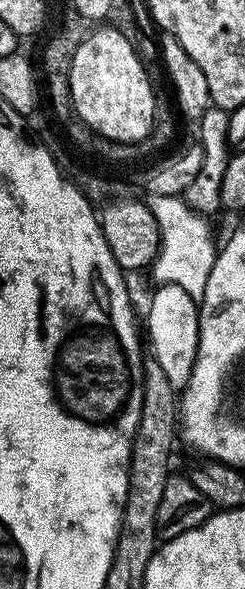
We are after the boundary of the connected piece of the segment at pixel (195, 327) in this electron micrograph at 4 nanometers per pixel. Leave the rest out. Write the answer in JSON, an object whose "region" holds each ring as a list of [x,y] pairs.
{"region":[[[168,283],[160,284],[155,290],[157,290],[150,303],[149,303],[149,309],[147,311],[147,331],[145,327],[145,333],[147,336],[147,333],[151,339],[151,345],[153,347],[153,351],[156,355],[153,355],[154,362],[157,362],[159,365],[161,365],[161,369],[165,372],[165,377],[168,378],[169,383],[173,385],[173,387],[176,389],[176,391],[182,391],[184,388],[187,387],[189,377],[192,376],[192,367],[196,363],[196,353],[199,349],[199,309],[198,309],[198,302],[196,301],[196,298],[194,296],[191,296],[189,293],[185,291],[185,289],[181,288],[179,285],[169,285]]]}

